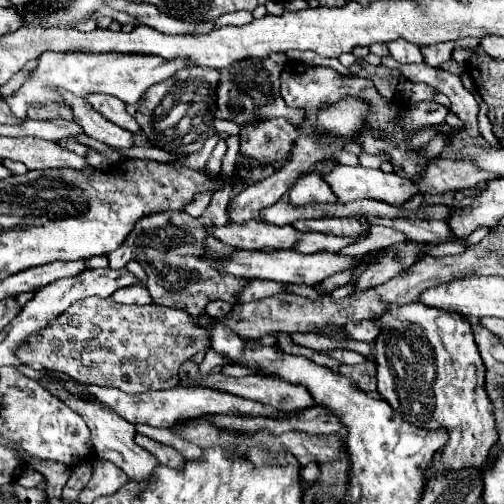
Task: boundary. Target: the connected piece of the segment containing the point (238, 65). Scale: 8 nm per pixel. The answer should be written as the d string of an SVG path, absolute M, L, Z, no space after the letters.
M270 54L268 58L244 58L244 62L234 62L232 66L218 70L220 82L216 90L216 118L234 120L240 126L252 120L282 116L294 126L302 126L304 110L292 110L284 104L280 96L280 72L286 64L286 54Z

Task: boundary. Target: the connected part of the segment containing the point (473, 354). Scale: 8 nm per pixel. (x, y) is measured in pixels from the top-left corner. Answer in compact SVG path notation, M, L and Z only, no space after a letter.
M412 302L388 306L378 318L378 324L382 330L374 342L378 392L406 422L428 430L446 428L450 434L450 440L440 450L440 462L428 468L428 478L446 470L486 466L488 454L498 442L498 432L492 402L484 388L486 368L476 348L470 322L462 314L448 314Z

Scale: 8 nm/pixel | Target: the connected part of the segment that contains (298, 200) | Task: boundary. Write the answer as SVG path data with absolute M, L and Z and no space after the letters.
M318 170L300 176L294 182L294 186L288 190L288 196L294 206L304 206L304 204L312 204L312 202L334 204L338 200Z

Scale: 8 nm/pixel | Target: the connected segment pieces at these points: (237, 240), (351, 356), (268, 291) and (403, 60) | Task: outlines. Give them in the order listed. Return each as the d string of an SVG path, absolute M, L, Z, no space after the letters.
M262 220L246 224L226 224L208 230L214 238L238 250L292 250L300 232L292 226L272 226Z
M333 350L328 352L332 358L336 358L341 364L355 365L362 363L365 357L352 351L348 350Z
M252 280L244 292L240 294L240 302L252 302L252 300L260 300L260 298L270 298L272 294L280 294L284 292L280 282L256 282Z
M402 38L390 42L390 44L388 44L388 50L390 50L392 58L398 60L400 64L416 64L416 62L424 62L424 56L422 56L420 48L418 48L416 44L404 42Z

